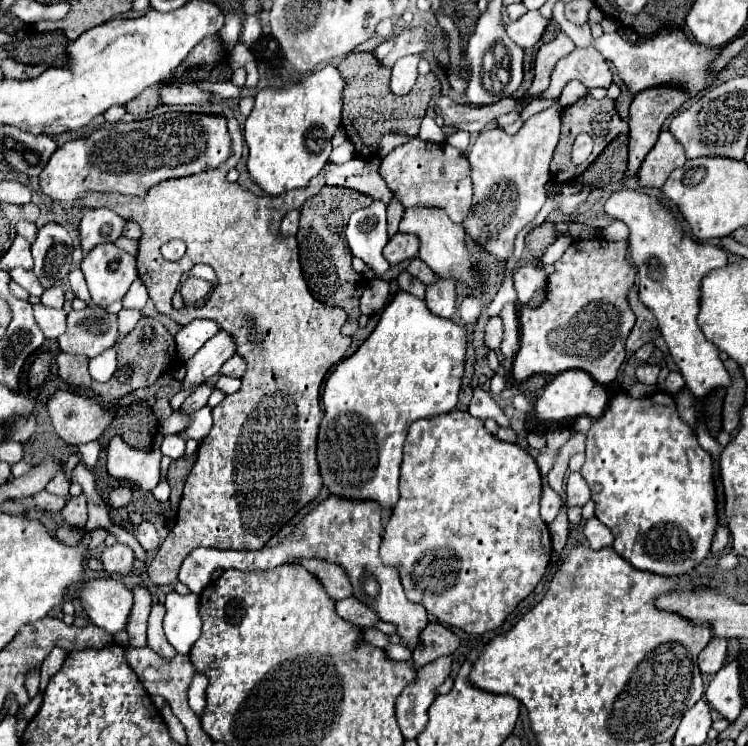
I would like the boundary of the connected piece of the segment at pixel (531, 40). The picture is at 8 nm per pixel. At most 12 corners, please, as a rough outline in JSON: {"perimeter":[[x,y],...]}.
{"perimeter":[[538,10],[506,24],[520,48],[540,40],[548,20]]}

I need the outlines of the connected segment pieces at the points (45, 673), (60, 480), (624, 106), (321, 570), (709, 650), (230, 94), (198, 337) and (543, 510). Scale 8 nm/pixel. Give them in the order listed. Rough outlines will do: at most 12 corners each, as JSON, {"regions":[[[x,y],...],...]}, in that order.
{"regions":[[[54,648],[42,662],[40,690],[62,668],[66,650]],[[62,470],[46,486],[50,494],[70,500],[70,482]],[[622,90],[620,98],[616,100],[616,110],[620,118],[628,122],[628,108],[632,94]],[[296,558],[314,574],[332,600],[352,596],[348,576],[338,564]],[[712,638],[698,656],[702,674],[716,674],[728,658],[726,638]],[[194,82],[201,89],[211,90],[223,98],[240,97],[242,88],[226,82]],[[212,320],[180,328],[178,356],[186,362],[216,332]],[[550,486],[542,488],[540,516],[546,524],[556,518],[560,496]]]}

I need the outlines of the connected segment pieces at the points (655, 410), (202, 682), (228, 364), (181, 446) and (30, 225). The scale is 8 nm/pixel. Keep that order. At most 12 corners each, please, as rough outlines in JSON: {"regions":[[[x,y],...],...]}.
{"regions":[[[670,394],[614,396],[580,472],[612,548],[684,576],[718,526]],[[196,672],[188,688],[188,704],[200,716],[206,706],[208,678]],[[238,356],[222,364],[220,374],[242,378],[246,362]],[[182,434],[166,436],[162,454],[172,460],[180,458],[186,450]],[[26,220],[18,222],[16,230],[28,242],[34,242],[38,226]]]}

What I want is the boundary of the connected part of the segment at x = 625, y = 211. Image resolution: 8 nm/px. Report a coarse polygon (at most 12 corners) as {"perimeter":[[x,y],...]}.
{"perimeter":[[618,190],[640,300],[696,398],[728,388],[698,326],[700,282],[728,264],[670,210]]}

